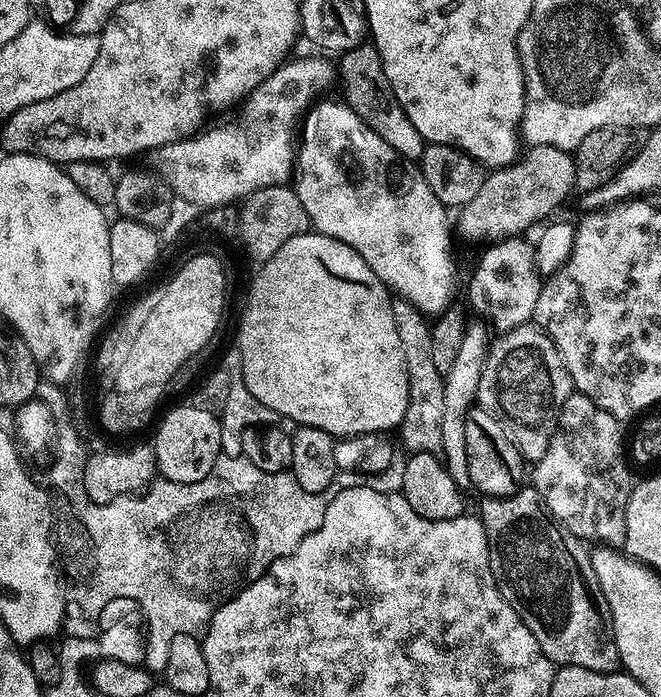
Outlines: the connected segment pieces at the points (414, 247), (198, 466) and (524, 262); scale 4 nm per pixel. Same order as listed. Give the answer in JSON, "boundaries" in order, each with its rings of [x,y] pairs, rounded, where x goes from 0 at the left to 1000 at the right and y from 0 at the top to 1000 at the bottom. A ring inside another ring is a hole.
{"boundaries":[[[[508,143],[474,148],[460,162],[451,189],[445,268],[451,290],[457,290],[466,308],[467,323],[490,339],[523,347],[523,353],[536,357],[548,376],[554,376],[575,403],[604,426],[611,426],[643,451],[664,451],[685,435],[684,418],[690,413],[684,333],[678,329],[679,300],[663,290],[657,273],[644,267],[644,255],[625,231],[604,224],[596,209],[584,209],[533,155]]],[[[278,577],[268,585],[260,585],[242,603],[236,614],[236,656],[245,680],[251,680],[254,689],[271,694],[292,694],[312,680],[324,669],[324,663],[336,653],[333,636],[340,626],[336,603],[328,593],[318,588],[300,588],[289,577]]],[[[762,341],[746,349],[720,379],[720,392],[708,407],[708,425],[720,448],[732,453],[761,479],[800,463],[811,452],[811,435],[820,399],[811,389],[811,357],[791,341]]]]}

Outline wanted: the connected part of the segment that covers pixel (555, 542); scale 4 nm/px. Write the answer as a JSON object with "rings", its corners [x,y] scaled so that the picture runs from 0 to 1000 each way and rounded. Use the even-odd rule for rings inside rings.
{"rings":[[[793,697],[775,712],[732,712],[728,719],[723,743],[738,763],[741,818],[747,824],[753,846],[759,858],[772,864],[784,887],[796,892],[802,910],[808,910],[814,927],[820,927],[826,944],[832,944],[843,956],[880,956],[900,964],[933,963],[939,957],[938,940],[921,897],[911,878],[908,885],[908,878],[884,839],[884,826],[859,788],[861,776],[855,765],[838,750],[811,702]]]}

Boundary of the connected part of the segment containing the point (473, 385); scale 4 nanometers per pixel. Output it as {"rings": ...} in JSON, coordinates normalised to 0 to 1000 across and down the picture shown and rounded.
{"rings":[[[707,475],[688,518],[681,524],[681,531],[670,535],[670,575],[673,581],[670,584],[666,647],[681,686],[687,686],[687,692],[699,703],[714,700],[711,674],[705,669],[705,594],[720,580],[723,548],[729,548],[729,525],[738,512],[740,498],[741,491],[732,485],[729,478]]]}

